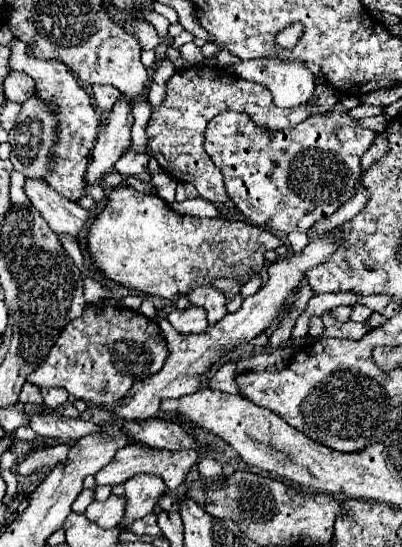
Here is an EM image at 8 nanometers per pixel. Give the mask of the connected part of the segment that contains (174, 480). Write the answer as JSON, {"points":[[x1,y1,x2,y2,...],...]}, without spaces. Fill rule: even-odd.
{"points":[[130,443,128,447,122,447,120,451,116,451,112,463,108,463,108,467,100,469,94,475,94,479,96,479,98,485,118,485,118,483,124,483,126,479,130,479,130,477,134,477,138,473,156,473,156,475,160,475,164,479,164,483,166,483,166,487,170,491,176,491,184,483,190,467,198,461,198,457,200,455,194,449,180,449,180,451,172,453,172,451,164,451,164,449,146,447,144,443]]}

